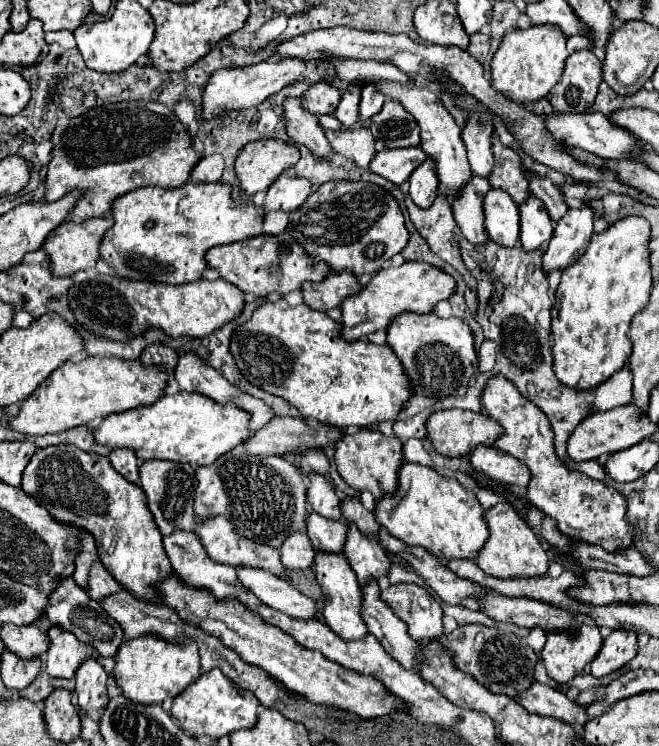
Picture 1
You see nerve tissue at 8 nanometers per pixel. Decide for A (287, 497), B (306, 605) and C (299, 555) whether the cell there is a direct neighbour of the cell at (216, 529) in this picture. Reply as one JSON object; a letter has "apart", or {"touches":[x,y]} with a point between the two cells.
{"A":{"touches":[237,531]},"B":{"touches":[262,569]},"C":{"touches":[281,560]}}

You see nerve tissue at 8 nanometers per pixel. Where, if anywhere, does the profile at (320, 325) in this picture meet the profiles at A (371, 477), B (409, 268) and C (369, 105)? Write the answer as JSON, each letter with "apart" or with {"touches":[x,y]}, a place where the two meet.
{"A":{"touches":[361,428]},"B":{"touches":[346,339]},"C":"apart"}

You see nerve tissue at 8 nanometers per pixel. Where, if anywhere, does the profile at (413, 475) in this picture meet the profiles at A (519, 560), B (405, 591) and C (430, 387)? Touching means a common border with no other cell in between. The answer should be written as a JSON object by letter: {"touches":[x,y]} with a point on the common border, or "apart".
{"A":{"touches":[487,529]},"B":"apart","C":"apart"}

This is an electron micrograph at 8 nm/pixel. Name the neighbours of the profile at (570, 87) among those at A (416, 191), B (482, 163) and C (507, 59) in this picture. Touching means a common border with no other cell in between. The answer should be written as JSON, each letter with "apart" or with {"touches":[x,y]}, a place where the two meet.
{"A":"apart","B":"apart","C":{"touches":[559,78]}}

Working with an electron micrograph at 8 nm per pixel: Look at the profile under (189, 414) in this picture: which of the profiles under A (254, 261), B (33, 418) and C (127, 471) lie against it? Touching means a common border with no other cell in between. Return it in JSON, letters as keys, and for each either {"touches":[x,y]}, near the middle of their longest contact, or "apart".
{"A":"apart","B":{"touches":[133,407]},"C":{"touches":[129,449]}}

